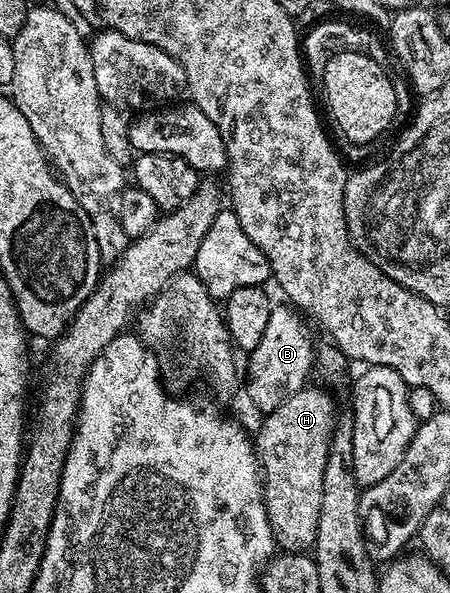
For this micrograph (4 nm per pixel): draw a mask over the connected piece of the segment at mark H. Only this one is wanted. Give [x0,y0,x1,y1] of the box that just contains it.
[256,386,336,553]

